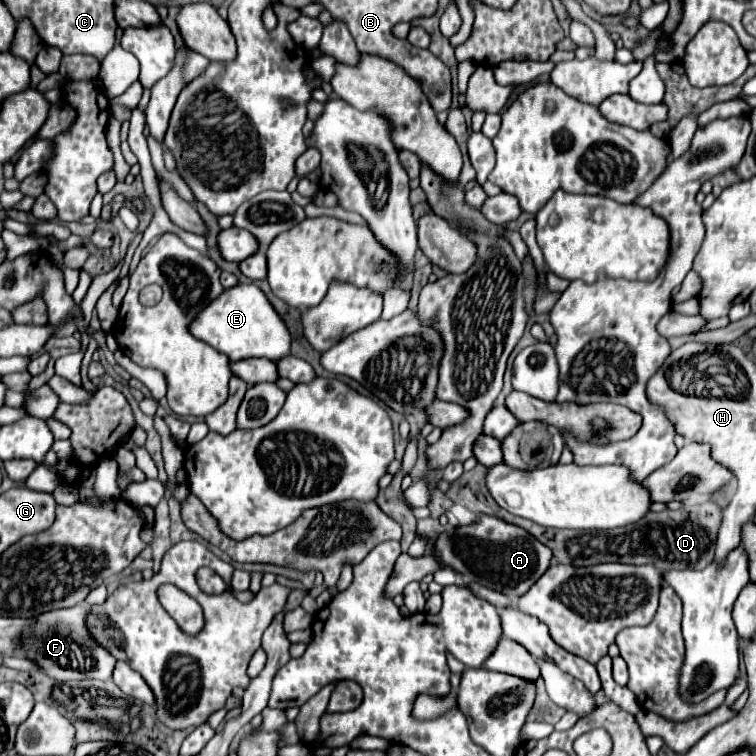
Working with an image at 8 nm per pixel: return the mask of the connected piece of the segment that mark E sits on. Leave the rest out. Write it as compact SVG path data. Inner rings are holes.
M237 283L235 287L225 289L193 319L193 323L189 323L189 331L195 339L225 353L231 361L247 357L265 357L277 361L289 355L291 347L291 337L285 323L275 313L263 291L253 283Z

